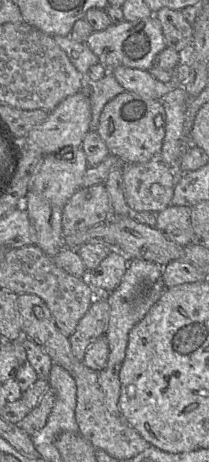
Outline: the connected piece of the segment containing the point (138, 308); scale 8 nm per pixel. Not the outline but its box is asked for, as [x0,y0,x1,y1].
[99,259,165,416]

